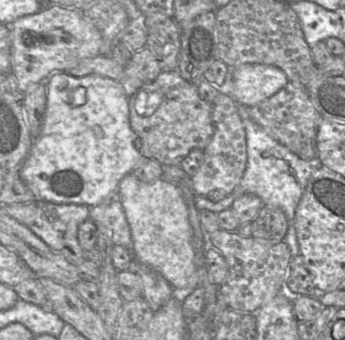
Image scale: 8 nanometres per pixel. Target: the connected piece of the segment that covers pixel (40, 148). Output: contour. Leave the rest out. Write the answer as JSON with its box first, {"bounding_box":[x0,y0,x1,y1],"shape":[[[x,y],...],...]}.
{"bounding_box":[21,73,142,206],"shape":[[[68,73],[51,74],[46,80],[46,91],[47,105],[42,128],[32,140],[32,147],[21,168],[21,178],[35,199],[94,206],[117,191],[123,177],[132,173],[142,159],[134,146],[134,140],[139,137],[130,126],[129,97],[119,81],[96,74],[83,77]]]}

